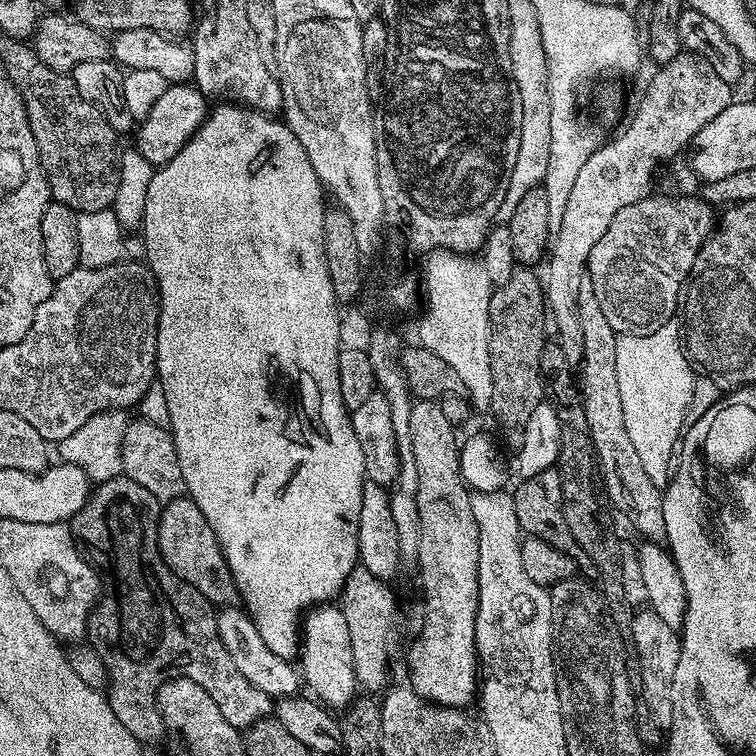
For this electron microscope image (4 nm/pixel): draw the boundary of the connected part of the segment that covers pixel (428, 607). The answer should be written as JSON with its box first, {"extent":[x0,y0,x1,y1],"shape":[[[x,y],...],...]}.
{"extent":[407,400,478,708],"shape":[[[416,400],[410,410],[410,450],[414,450],[414,470],[418,470],[418,522],[422,522],[422,539],[418,542],[418,558],[415,567],[420,568],[420,584],[424,587],[424,625],[420,628],[420,633],[416,636],[416,641],[412,644],[412,649],[408,652],[408,680],[407,683],[424,700],[431,700],[434,704],[442,704],[447,708],[469,707],[468,703],[473,703],[478,692],[478,665],[476,662],[476,643],[474,642],[474,622],[476,621],[476,610],[478,608],[478,522],[474,522],[474,510],[472,509],[472,497],[470,489],[465,484],[460,473],[460,444],[456,440],[457,429],[446,419],[446,414],[442,414],[442,406],[434,400]]]}

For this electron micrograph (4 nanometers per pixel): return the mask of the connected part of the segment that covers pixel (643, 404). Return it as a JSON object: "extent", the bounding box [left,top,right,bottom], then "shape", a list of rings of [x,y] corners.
{"extent":[614,330,694,490],"shape":[[[648,330],[643,334],[621,335],[617,339],[614,354],[614,366],[618,366],[622,415],[626,417],[630,442],[642,462],[642,470],[646,470],[650,482],[654,482],[654,486],[661,490],[668,487],[674,471],[674,457],[689,419],[694,373],[681,337],[668,331]]]}

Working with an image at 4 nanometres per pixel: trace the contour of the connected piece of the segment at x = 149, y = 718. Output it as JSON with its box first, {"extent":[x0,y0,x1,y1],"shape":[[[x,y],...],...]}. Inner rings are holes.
{"extent":[70,474,274,746],"shape":[[[121,474],[113,476],[111,480],[99,481],[93,487],[86,506],[82,506],[79,514],[70,521],[77,541],[86,549],[102,577],[103,595],[88,616],[86,640],[102,658],[108,671],[108,705],[114,710],[118,722],[122,722],[122,726],[126,726],[126,730],[130,730],[130,734],[134,734],[134,738],[144,746],[165,739],[164,719],[160,717],[156,695],[173,676],[185,676],[198,682],[202,690],[206,690],[206,694],[218,702],[222,718],[226,718],[226,722],[235,728],[247,730],[259,720],[269,719],[274,712],[272,697],[258,690],[231,662],[218,634],[217,609],[202,594],[198,594],[194,586],[175,576],[170,566],[166,566],[158,546],[161,507],[161,501],[150,494],[146,486],[138,486],[138,482]]]}

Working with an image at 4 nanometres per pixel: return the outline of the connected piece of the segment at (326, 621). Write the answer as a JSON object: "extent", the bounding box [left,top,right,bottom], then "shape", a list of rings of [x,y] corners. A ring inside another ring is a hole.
{"extent":[299,602,358,710],"shape":[[[325,602],[313,607],[303,617],[299,660],[299,675],[313,693],[308,692],[320,704],[332,710],[343,710],[352,703],[357,695],[358,685],[354,674],[354,654],[350,654],[350,629],[346,626],[342,610],[335,603]]]}

